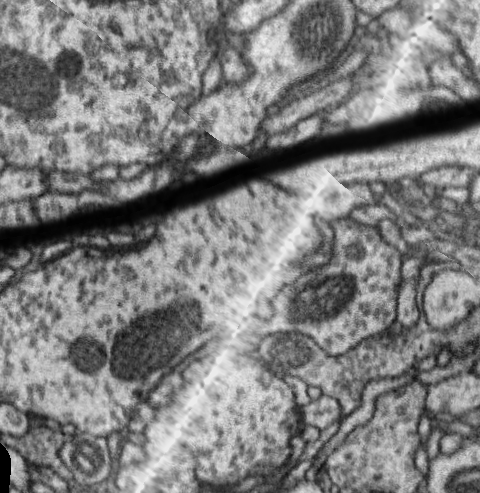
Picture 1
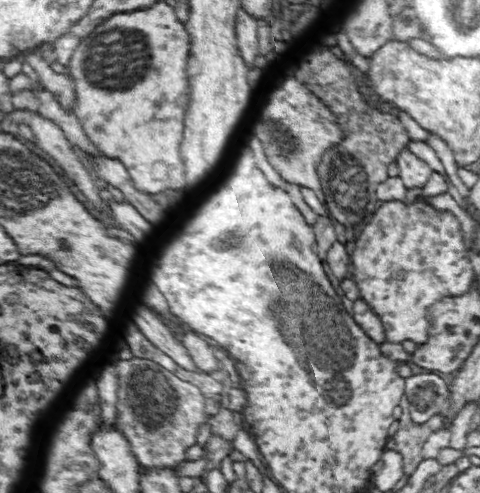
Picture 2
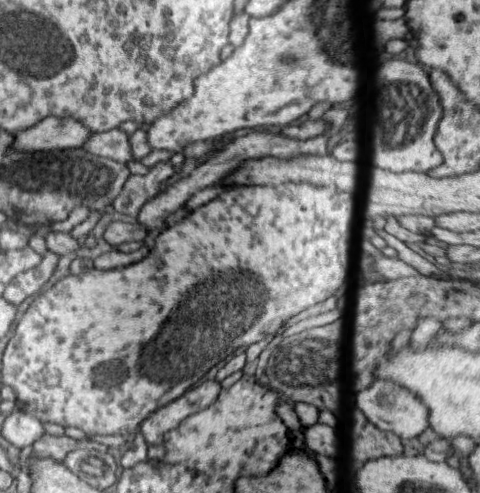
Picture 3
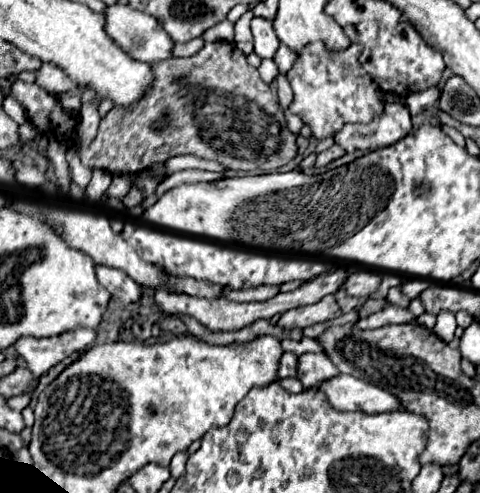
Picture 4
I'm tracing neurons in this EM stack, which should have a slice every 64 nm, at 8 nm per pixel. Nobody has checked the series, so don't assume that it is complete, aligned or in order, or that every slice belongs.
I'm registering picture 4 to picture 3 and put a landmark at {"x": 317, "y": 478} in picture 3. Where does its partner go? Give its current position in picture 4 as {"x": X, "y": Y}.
{"x": 278, "y": 9}

